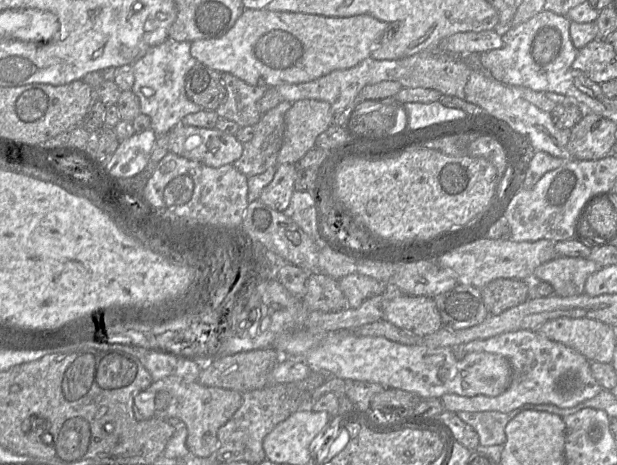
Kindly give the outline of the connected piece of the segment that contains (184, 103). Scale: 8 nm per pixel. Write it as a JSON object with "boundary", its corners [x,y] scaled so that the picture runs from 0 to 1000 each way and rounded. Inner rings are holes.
{"boundary":[[[271,82],[263,92],[241,103],[235,118],[217,135],[204,138],[214,140],[219,172],[212,194],[225,211],[227,241],[243,252],[243,275],[254,292],[271,288],[280,273],[293,265],[298,249],[331,237],[329,230],[306,215],[300,198],[300,161],[319,135],[319,129],[308,116],[308,101],[310,90],[306,88],[285,88]],[[230,187],[248,191],[248,202],[241,209],[235,206],[229,194]]]}

